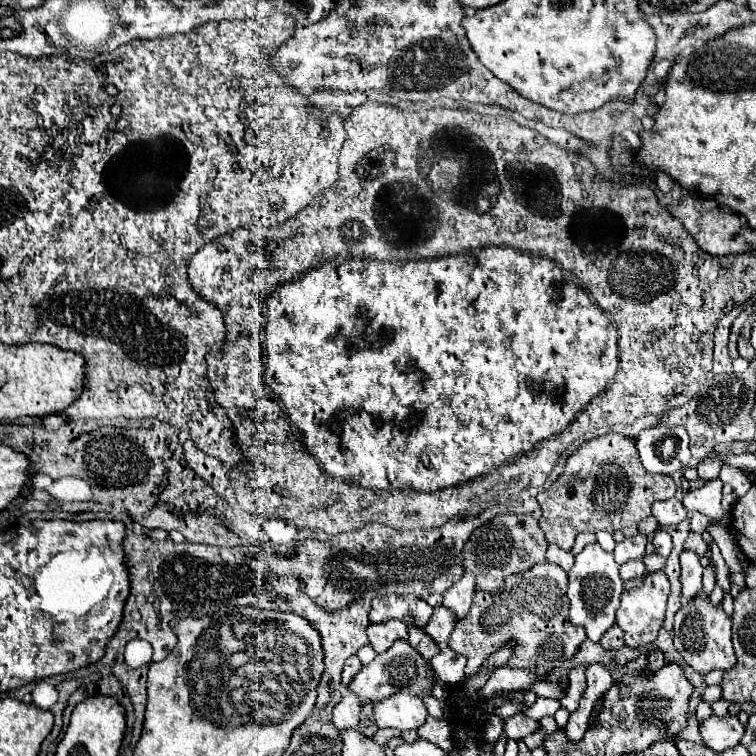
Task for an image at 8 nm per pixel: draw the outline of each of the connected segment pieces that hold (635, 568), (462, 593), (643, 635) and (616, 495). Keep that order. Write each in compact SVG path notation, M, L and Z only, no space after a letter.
M632 560L632 562L626 562L624 566L620 566L620 578L624 582L630 582L630 580L636 580L636 578L642 578L642 576L644 576L642 560Z
M464 574L460 582L456 582L452 588L448 588L448 590L444 592L442 604L444 604L448 610L454 612L456 620L462 620L462 618L468 614L470 606L472 606L474 592L476 592L476 588L474 588L472 576L470 576L470 574Z
M650 572L646 576L644 586L630 588L630 590L622 592L620 606L616 610L616 624L622 628L624 642L628 648L650 646L656 640L658 630L664 624L668 594L670 594L670 582L668 582L668 578L664 578L664 572Z
M606 434L600 438L594 438L590 442L584 442L572 456L568 456L564 472L558 476L558 480L548 488L542 490L536 498L542 508L540 516L540 528L548 540L548 544L556 544L560 550L570 550L574 546L574 538L580 532L614 532L622 530L624 536L636 536L638 534L638 522L646 516L650 516L650 508L658 500L668 500L676 492L676 484L666 474L648 474L640 466L640 458L634 448L634 440L626 438L622 434Z

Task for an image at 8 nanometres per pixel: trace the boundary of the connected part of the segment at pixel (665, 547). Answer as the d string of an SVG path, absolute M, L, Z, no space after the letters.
M658 530L658 532L654 534L652 544L654 544L654 548L656 548L656 554L660 554L660 556L664 556L664 558L672 552L672 538L668 538L668 534L666 534L664 530Z

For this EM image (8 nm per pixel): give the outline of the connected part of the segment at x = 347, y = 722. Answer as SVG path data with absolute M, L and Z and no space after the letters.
M348 692L336 706L334 706L334 714L332 714L332 722L338 730L346 730L346 728L356 728L358 726L358 716L360 716L360 702L356 698L356 694Z

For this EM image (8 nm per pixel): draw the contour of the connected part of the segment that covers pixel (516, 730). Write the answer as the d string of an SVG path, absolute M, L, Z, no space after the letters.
M522 714L510 716L504 720L504 732L508 738L522 740L526 734L534 732L538 728L538 722Z

